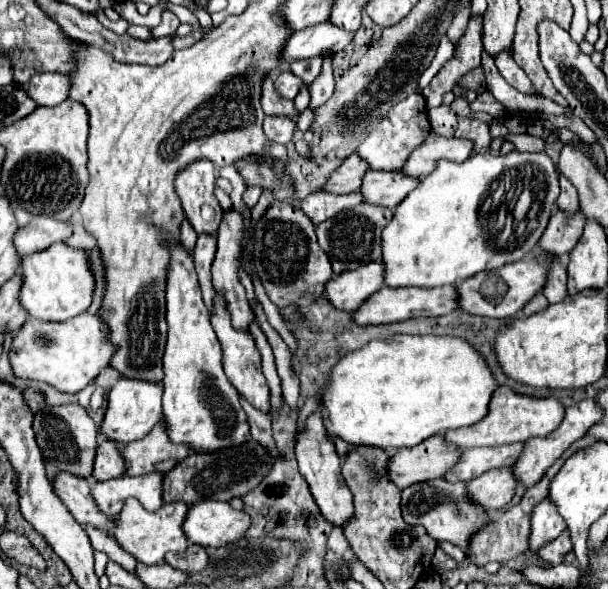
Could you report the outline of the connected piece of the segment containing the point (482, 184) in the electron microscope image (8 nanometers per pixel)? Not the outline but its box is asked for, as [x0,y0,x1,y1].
[382,151,560,287]

